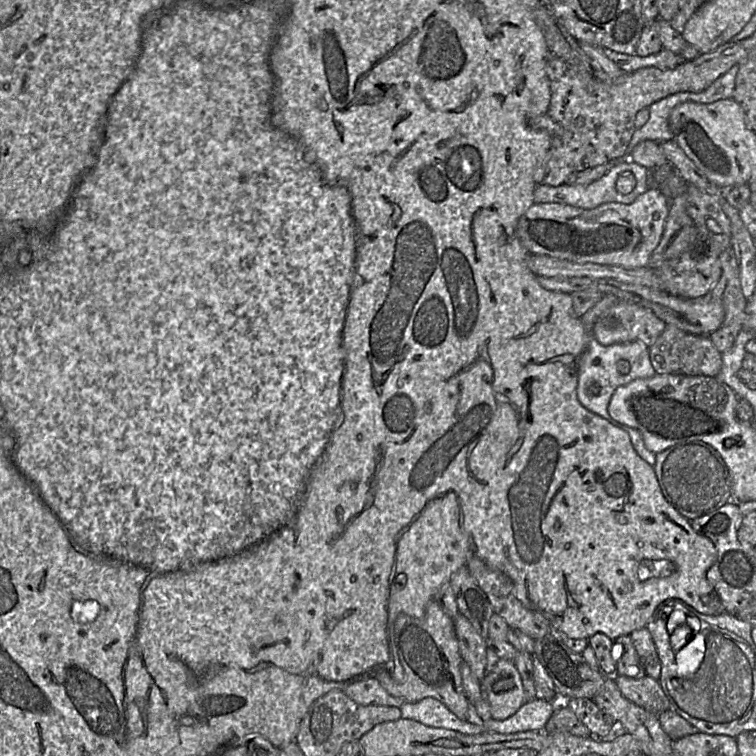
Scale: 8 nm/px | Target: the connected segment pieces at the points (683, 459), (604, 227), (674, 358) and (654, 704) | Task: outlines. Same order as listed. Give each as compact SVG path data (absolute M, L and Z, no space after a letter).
M706 443L677 445L656 454L654 471L665 499L690 521L732 500L729 469L719 452Z
M650 187L631 204L605 203L593 209L582 209L561 203L534 203L519 218L516 232L521 244L530 254L627 269L648 267L650 257L664 233L670 205L671 200L655 187Z
M666 325L662 335L649 347L649 357L657 374L716 377L722 365L722 353L708 335L689 334L674 325Z
M614 675L616 686L630 702L654 714L670 710L667 697L658 679L653 677L630 678L624 675Z

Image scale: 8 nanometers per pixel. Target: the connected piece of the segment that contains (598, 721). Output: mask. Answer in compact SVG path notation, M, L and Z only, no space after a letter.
M571 699L568 707L578 720L598 737L607 735L613 728L615 721L601 710L593 699Z

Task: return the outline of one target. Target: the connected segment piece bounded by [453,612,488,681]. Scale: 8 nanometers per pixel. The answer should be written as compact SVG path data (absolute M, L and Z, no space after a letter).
M459 612L453 620L462 660L481 681L486 675L487 638L483 637Z

